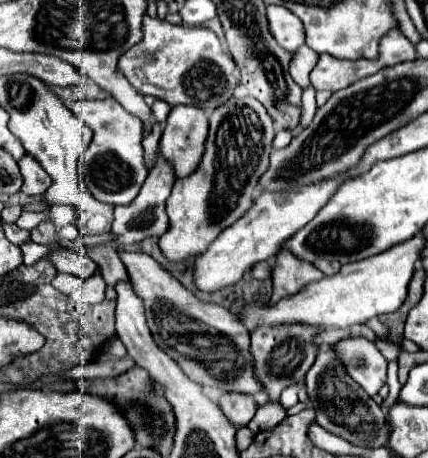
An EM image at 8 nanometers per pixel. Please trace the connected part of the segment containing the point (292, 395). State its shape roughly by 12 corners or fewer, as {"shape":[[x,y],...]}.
{"shape":[[294,384],[282,392],[280,404],[284,408],[298,402],[298,390],[304,384]]}

